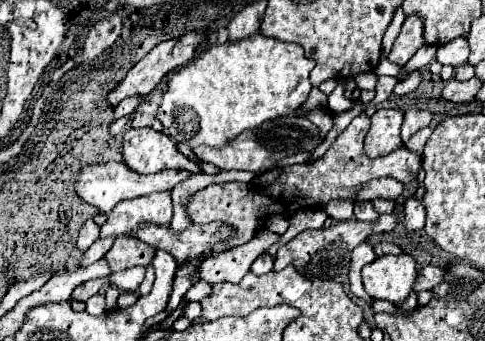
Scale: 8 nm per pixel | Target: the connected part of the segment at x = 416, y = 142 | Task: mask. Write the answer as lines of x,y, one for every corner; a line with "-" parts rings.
425,127
425,129
417,131
409,141
405,141
405,143
403,143
403,147
407,147
409,151
413,151
413,153
421,155
421,153
423,153
423,147
425,147
425,143
427,143
427,139
429,139
429,135
431,135
431,133
433,133
433,129
431,129
431,127

